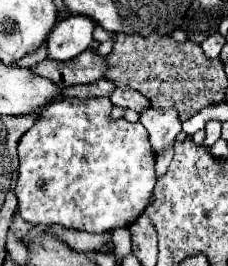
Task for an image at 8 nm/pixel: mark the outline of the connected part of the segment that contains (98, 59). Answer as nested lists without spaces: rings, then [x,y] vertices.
[[[90,48],[82,52],[78,60],[70,60],[70,64],[58,64],[56,60],[46,58],[32,70],[38,72],[38,76],[52,80],[60,88],[68,88],[74,84],[94,84],[104,78],[108,68],[110,68],[108,56],[102,56]]]

